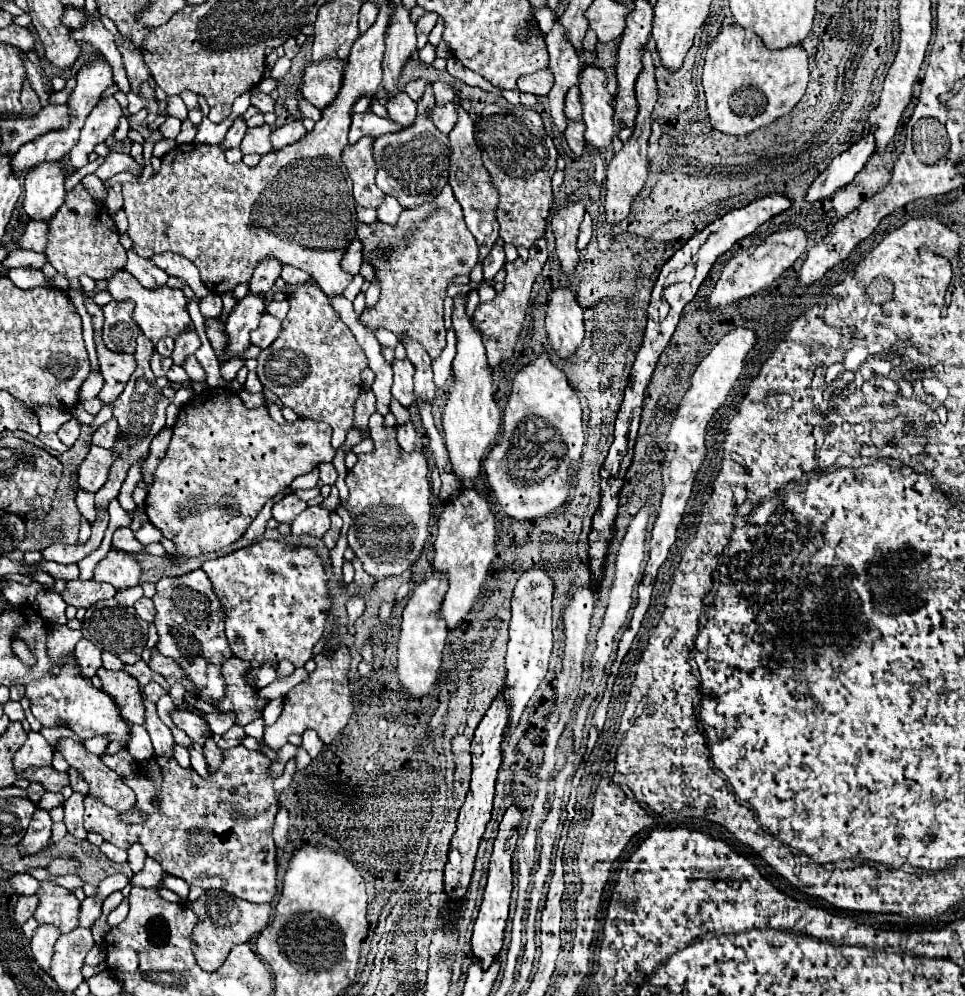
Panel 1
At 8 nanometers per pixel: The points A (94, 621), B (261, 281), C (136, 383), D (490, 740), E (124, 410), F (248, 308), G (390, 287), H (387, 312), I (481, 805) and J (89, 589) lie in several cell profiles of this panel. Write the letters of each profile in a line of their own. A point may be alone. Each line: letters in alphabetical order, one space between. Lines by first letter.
A
B
C E
D I
F
G H
J

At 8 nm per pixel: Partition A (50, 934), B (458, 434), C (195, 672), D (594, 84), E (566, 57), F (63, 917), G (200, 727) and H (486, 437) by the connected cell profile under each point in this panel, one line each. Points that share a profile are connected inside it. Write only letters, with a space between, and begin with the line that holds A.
A
B H
C
D
E
F
G

